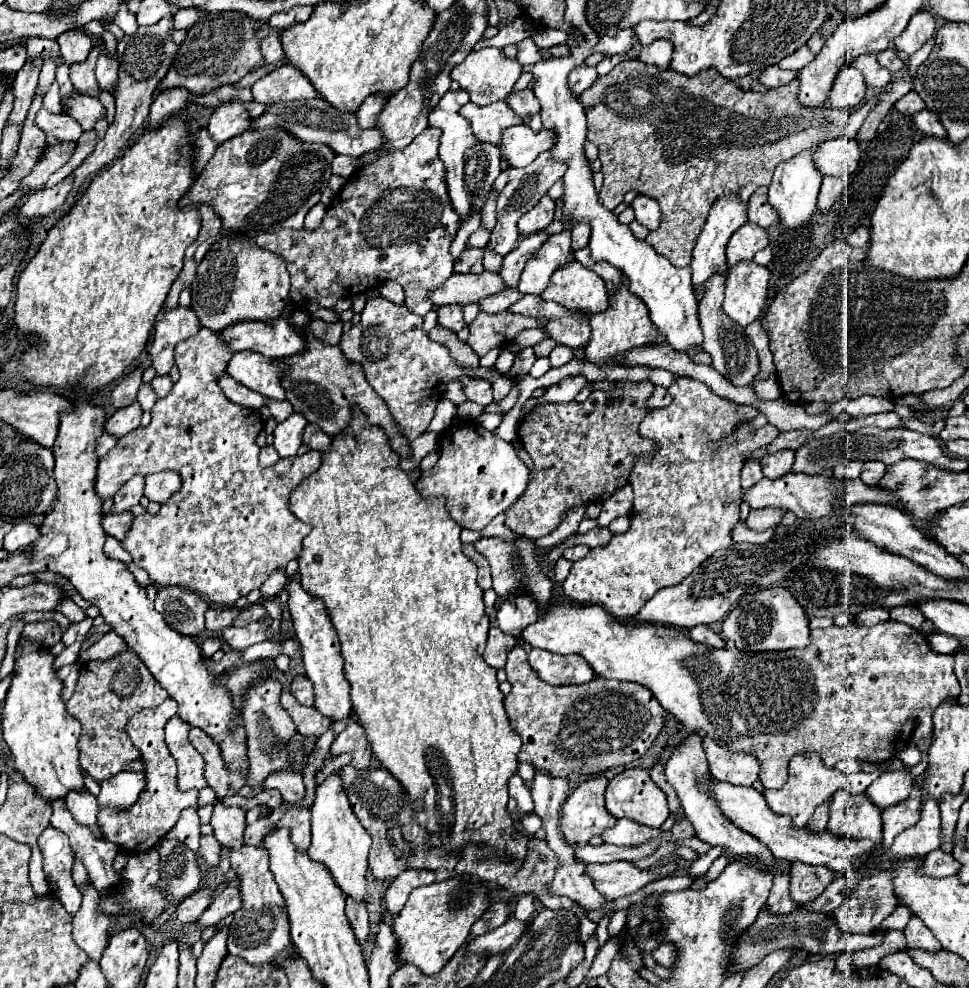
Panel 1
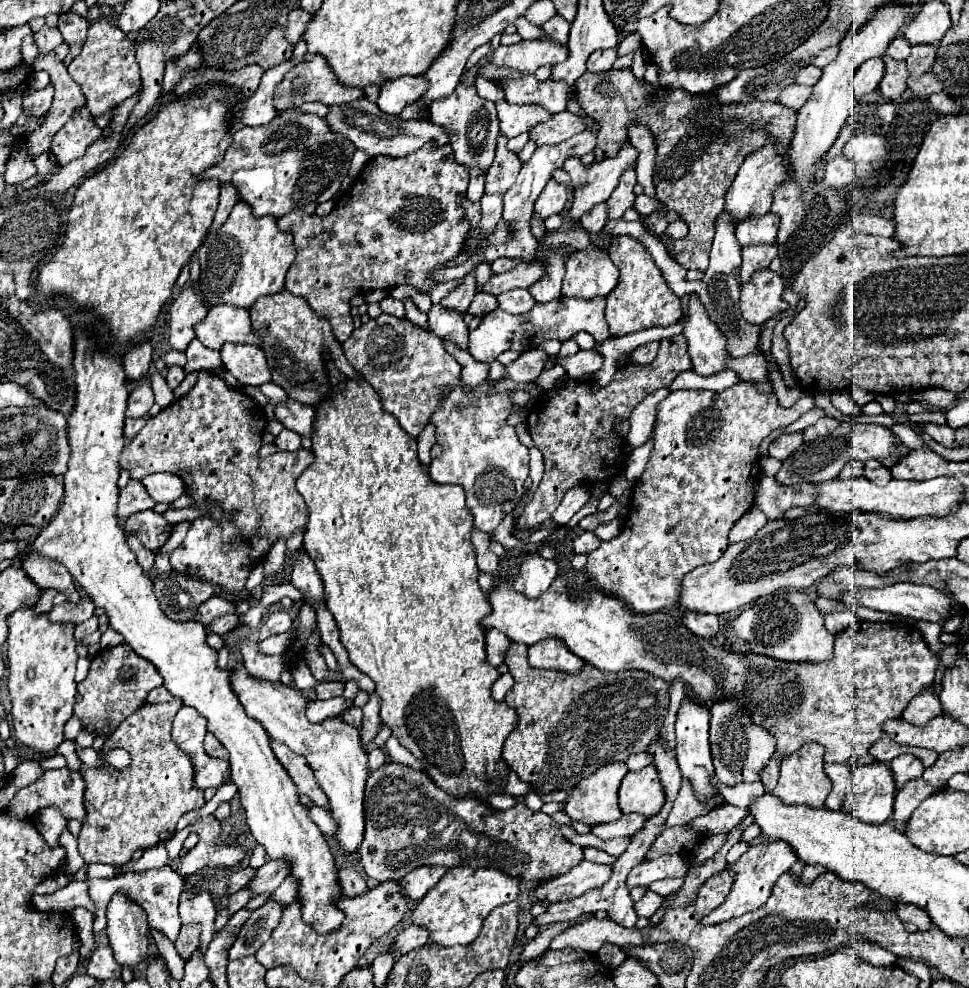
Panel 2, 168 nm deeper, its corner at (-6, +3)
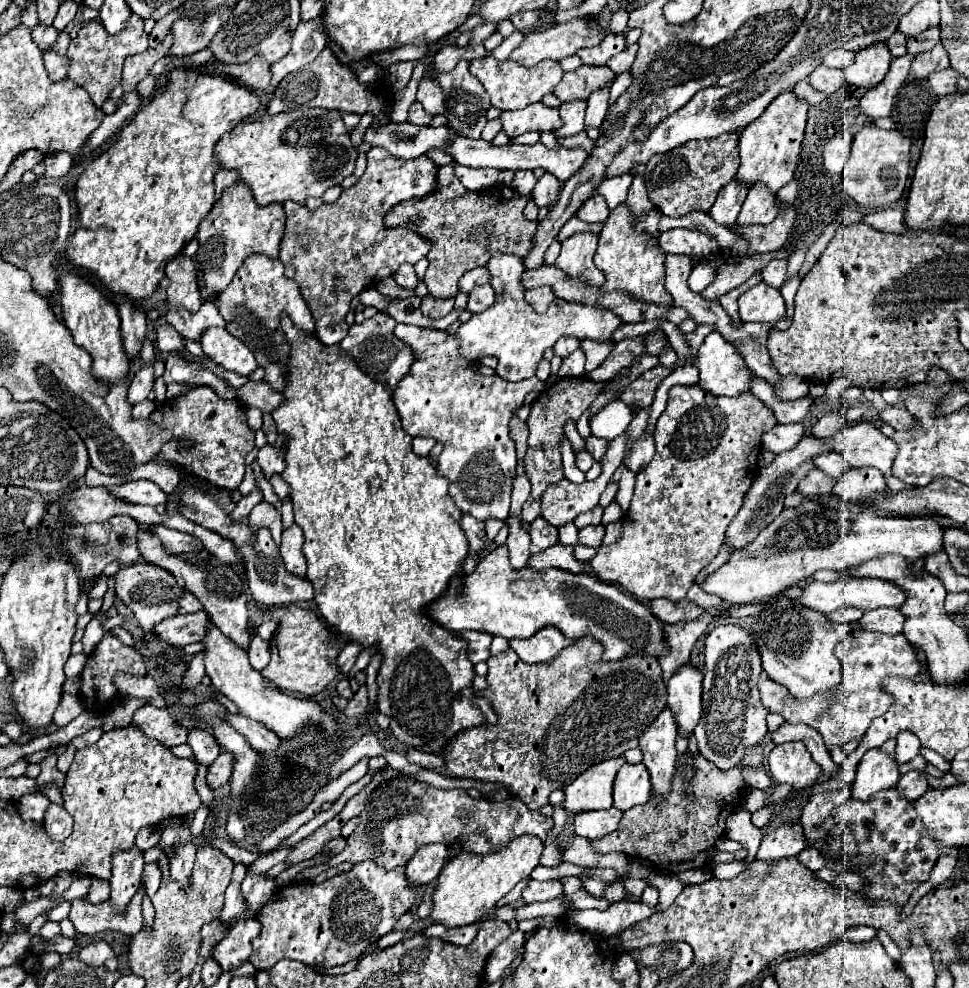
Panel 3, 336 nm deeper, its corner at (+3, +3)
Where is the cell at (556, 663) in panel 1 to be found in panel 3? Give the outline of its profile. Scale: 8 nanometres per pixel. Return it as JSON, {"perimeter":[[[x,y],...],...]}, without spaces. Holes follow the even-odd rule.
{"perimeter":[[[541,628],[537,636],[525,640],[509,640],[509,646],[517,652],[517,656],[527,664],[541,664],[553,660],[563,648],[573,642],[567,636],[561,636],[557,628]]]}

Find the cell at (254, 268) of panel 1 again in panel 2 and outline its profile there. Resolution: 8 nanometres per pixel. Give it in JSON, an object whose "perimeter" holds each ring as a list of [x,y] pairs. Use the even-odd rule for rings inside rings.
{"perimeter":[[[238,202],[224,226],[218,232],[208,234],[198,250],[202,266],[202,280],[196,284],[198,292],[204,296],[208,308],[222,304],[250,308],[260,296],[276,294],[286,288],[286,272],[294,262],[294,256],[292,236],[278,230],[274,218],[254,218],[248,204]]]}

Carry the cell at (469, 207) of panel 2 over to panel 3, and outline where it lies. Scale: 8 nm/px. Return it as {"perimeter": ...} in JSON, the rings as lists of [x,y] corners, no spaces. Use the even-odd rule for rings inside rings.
{"perimeter":[[[455,162],[439,168],[439,184],[431,196],[421,200],[405,200],[391,208],[385,216],[385,228],[411,224],[431,242],[431,250],[427,254],[429,268],[423,280],[429,294],[435,298],[457,296],[459,278],[477,266],[485,266],[497,252],[509,252],[521,258],[527,256],[533,246],[531,238],[537,230],[537,222],[529,222],[523,216],[531,196],[523,196],[509,186],[499,184],[497,188],[471,192],[453,174],[453,166]]]}

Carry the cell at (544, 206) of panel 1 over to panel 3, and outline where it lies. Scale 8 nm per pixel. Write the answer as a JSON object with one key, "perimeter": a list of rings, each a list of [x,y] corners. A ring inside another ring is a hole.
{"perimeter":[[[545,172],[537,180],[537,184],[533,188],[533,202],[537,206],[547,206],[549,208],[549,206],[553,206],[557,202],[559,192],[561,192],[561,182],[553,174],[547,174]]]}

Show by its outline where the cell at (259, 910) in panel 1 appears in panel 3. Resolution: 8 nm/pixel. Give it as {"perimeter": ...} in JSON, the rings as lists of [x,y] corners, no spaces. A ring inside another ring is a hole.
{"perimeter":[[[241,918],[231,932],[213,948],[213,958],[221,964],[223,972],[231,972],[245,964],[253,952],[251,940],[259,934],[261,924],[257,918]]]}

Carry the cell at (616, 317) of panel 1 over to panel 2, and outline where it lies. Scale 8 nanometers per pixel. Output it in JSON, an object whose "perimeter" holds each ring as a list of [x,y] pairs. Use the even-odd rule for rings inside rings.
{"perimeter":[[[616,236],[616,240],[608,248],[610,260],[620,270],[618,286],[606,296],[606,322],[610,328],[610,336],[628,336],[654,326],[672,326],[682,316],[680,298],[670,292],[666,280],[662,278],[660,268],[654,264],[648,250],[630,236]]]}

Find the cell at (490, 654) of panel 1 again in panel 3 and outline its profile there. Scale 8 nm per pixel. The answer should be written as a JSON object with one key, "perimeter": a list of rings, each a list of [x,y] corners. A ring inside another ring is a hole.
{"perimeter":[[[469,630],[469,632],[459,632],[457,636],[465,638],[465,642],[467,642],[467,658],[473,664],[483,662],[483,660],[489,658],[489,646],[491,646],[491,640],[493,640],[491,634]]]}

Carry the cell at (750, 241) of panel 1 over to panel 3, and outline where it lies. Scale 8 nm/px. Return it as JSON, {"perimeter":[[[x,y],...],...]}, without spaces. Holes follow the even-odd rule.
{"perimeter":[[[755,184],[739,212],[737,224],[739,226],[751,226],[751,224],[769,224],[777,218],[779,206],[775,200],[775,194],[765,188],[765,184]]]}

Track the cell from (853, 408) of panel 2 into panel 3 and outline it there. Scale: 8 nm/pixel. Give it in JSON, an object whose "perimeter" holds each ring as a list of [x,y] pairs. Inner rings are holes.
{"perimeter":[[[835,378],[833,382],[829,382],[829,384],[827,384],[825,400],[831,400],[831,402],[841,400],[843,390],[845,390],[845,388],[849,388],[849,386],[853,386],[853,382],[851,382],[851,380],[847,380],[847,378]]]}

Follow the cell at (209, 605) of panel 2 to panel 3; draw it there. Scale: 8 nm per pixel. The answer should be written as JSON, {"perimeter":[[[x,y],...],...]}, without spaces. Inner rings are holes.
{"perimeter":[[[185,592],[185,596],[181,596],[179,600],[179,614],[191,614],[199,610],[203,610],[201,602],[195,596],[191,596],[191,592]]]}

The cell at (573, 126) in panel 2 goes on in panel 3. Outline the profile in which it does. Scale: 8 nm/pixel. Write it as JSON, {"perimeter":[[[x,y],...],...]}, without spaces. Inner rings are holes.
{"perimeter":[[[575,100],[575,102],[565,102],[559,106],[561,112],[561,120],[563,126],[559,130],[555,130],[555,136],[573,136],[579,134],[585,128],[585,108],[587,108],[587,100]]]}

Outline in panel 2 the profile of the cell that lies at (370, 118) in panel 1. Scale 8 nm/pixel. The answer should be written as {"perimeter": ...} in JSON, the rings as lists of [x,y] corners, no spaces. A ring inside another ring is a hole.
{"perimeter":[[[402,76],[398,80],[390,80],[380,88],[376,104],[386,114],[400,114],[408,104],[416,102],[424,90],[426,82],[422,76]]]}

